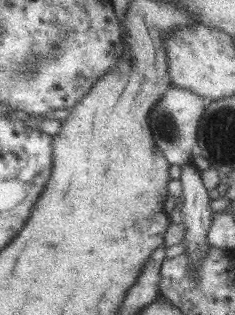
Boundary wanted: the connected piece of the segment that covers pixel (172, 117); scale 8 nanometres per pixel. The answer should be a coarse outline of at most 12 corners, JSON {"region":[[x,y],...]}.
{"region":[[171,86],[149,112],[171,165],[192,162],[207,102]]}

